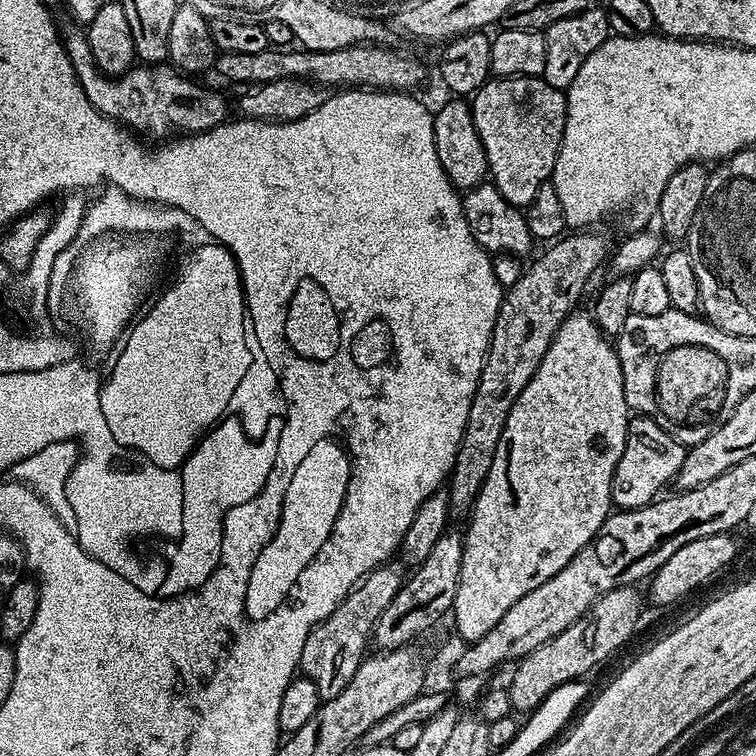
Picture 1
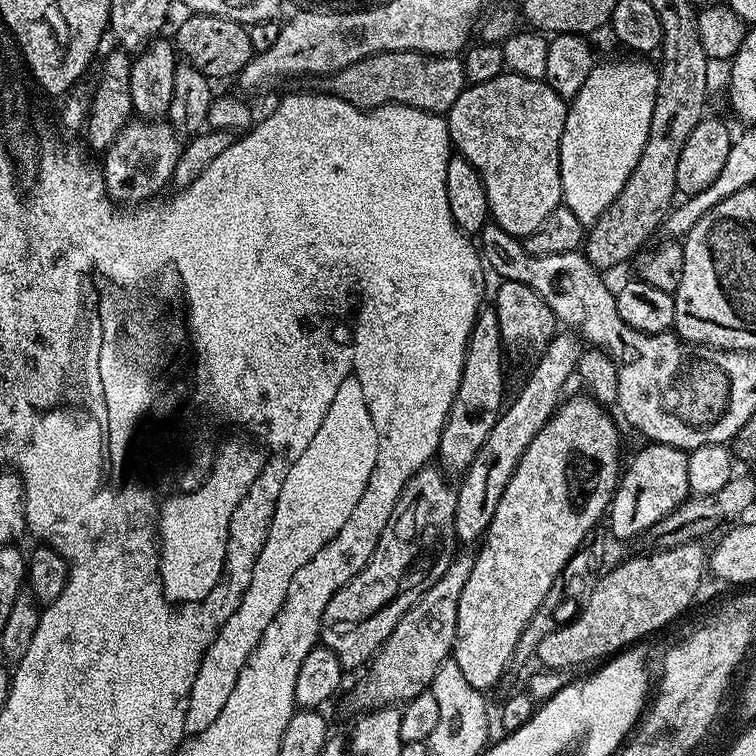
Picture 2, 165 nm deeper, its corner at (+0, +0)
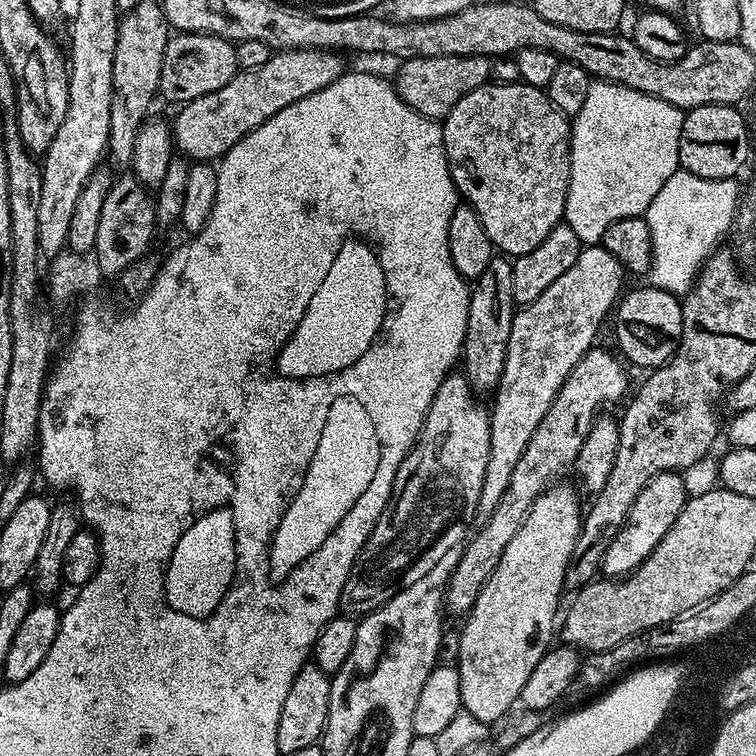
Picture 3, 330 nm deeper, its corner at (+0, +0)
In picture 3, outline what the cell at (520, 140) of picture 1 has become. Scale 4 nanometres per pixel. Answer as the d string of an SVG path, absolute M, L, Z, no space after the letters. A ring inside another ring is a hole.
M489 82L483 84L478 90L470 90L470 94L466 94L466 98L462 98L458 102L458 106L454 106L454 110L450 110L450 114L444 117L442 127L444 130L444 153L448 159L448 169L452 175L452 181L456 184L457 193L462 197L463 203L469 204L478 214L478 218L482 218L482 230L486 230L486 234L490 234L493 249L508 258L530 254L530 250L534 250L534 246L538 246L538 242L542 242L542 238L546 238L546 234L550 234L550 230L554 230L554 226L561 223L564 218L564 207L568 201L570 170L572 169L572 134L569 117L561 114L553 106L547 91L543 88L535 88L523 82L515 84Z

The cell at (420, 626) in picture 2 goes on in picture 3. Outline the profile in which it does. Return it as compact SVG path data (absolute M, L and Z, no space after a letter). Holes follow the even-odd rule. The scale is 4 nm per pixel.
M594 346L578 362L578 366L570 370L566 382L562 382L562 390L558 390L550 410L546 410L546 418L538 422L534 438L526 442L526 450L522 450L522 458L518 458L518 466L514 466L514 474L510 476L510 486L506 486L506 494L500 496L498 506L483 521L484 525L477 530L476 537L474 532L471 539L463 545L458 566L454 566L454 574L450 574L448 586L444 589L444 603L451 615L453 612L454 615L463 617L474 606L482 586L490 578L490 574L494 574L494 566L498 566L502 550L506 550L510 538L518 534L534 502L563 477L560 475L567 468L569 471L575 465L578 450L582 450L586 434L590 434L593 422L603 409L600 407L603 404L612 404L615 400L623 401L629 395L629 369L615 351L607 352L600 347Z

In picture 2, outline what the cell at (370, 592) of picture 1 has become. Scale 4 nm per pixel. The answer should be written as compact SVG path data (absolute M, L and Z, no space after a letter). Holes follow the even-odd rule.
M439 467L419 468L406 482L371 560L350 582L340 585L322 614L320 640L338 654L338 662L346 670L363 669L390 638L402 614L446 574L458 551L455 510L456 488Z

